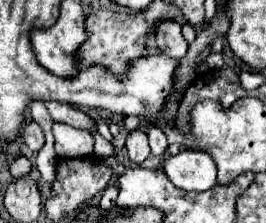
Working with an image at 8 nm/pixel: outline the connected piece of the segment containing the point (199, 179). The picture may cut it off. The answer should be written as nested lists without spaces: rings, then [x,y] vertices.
[[[182,149],[178,155],[166,157],[164,171],[184,191],[208,191],[216,185],[216,163],[204,151]]]

